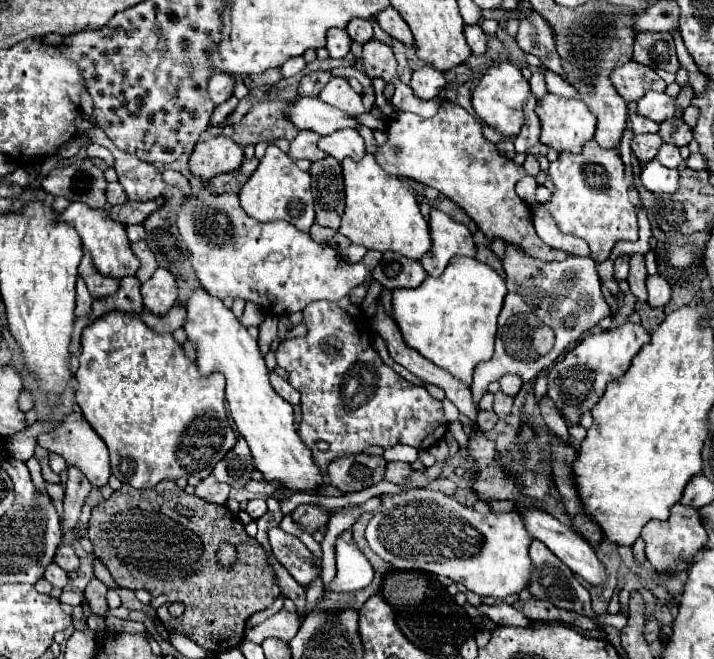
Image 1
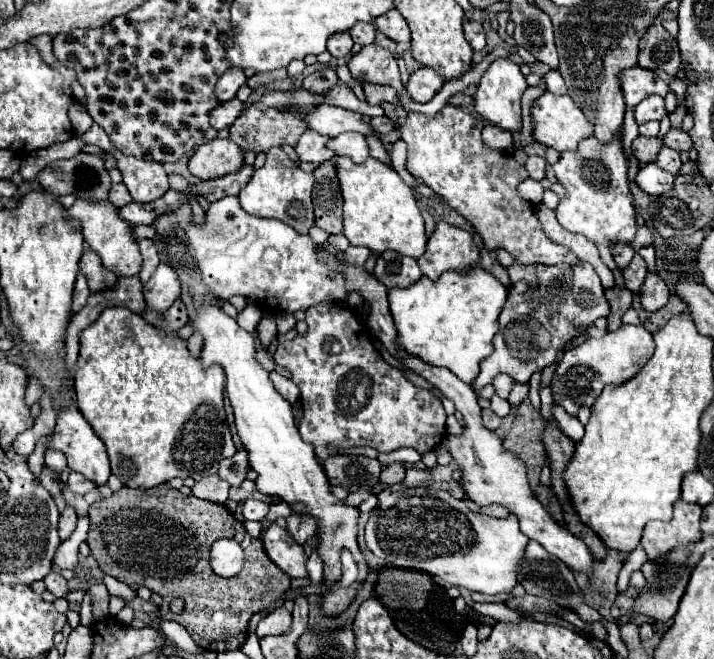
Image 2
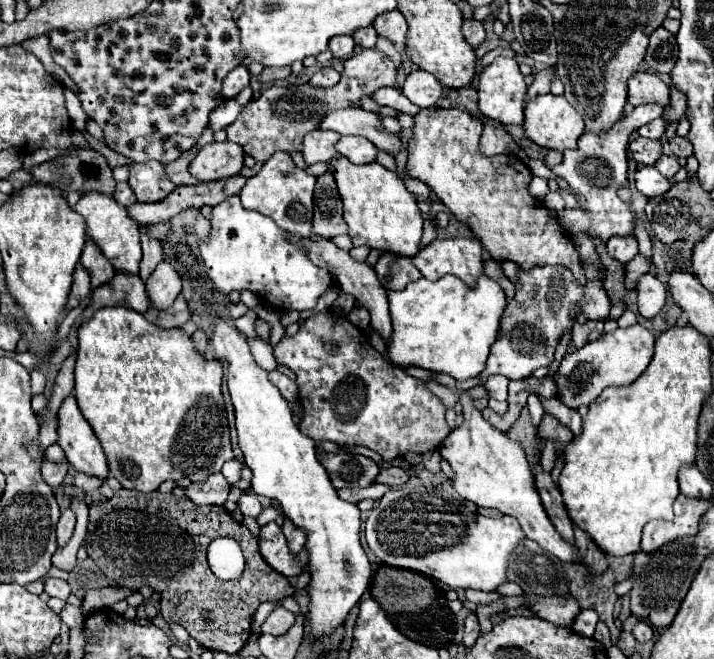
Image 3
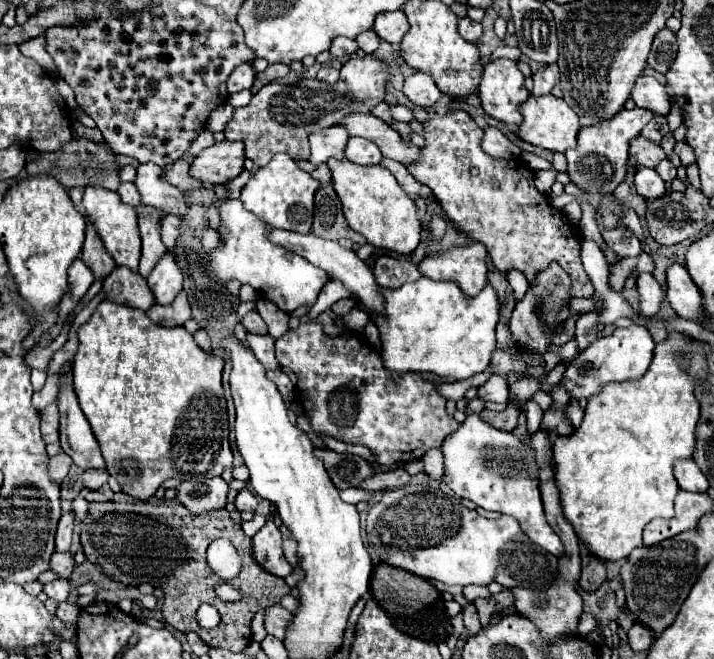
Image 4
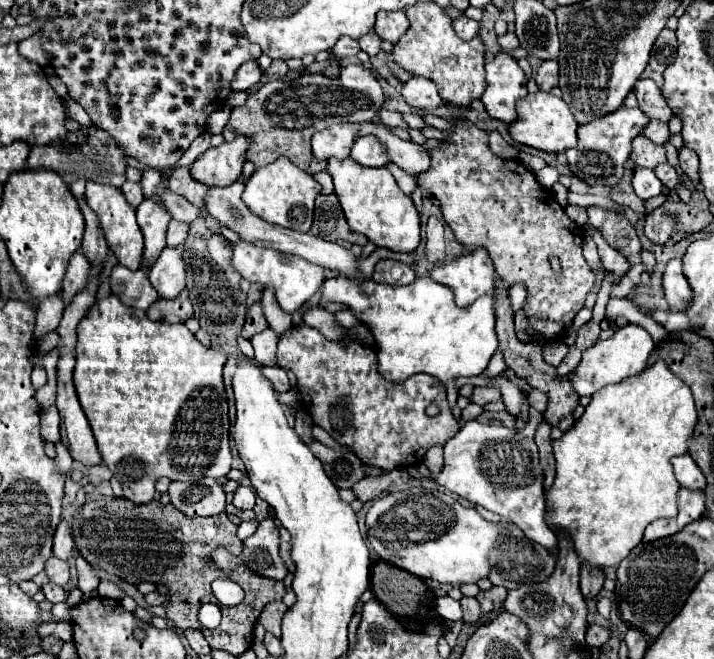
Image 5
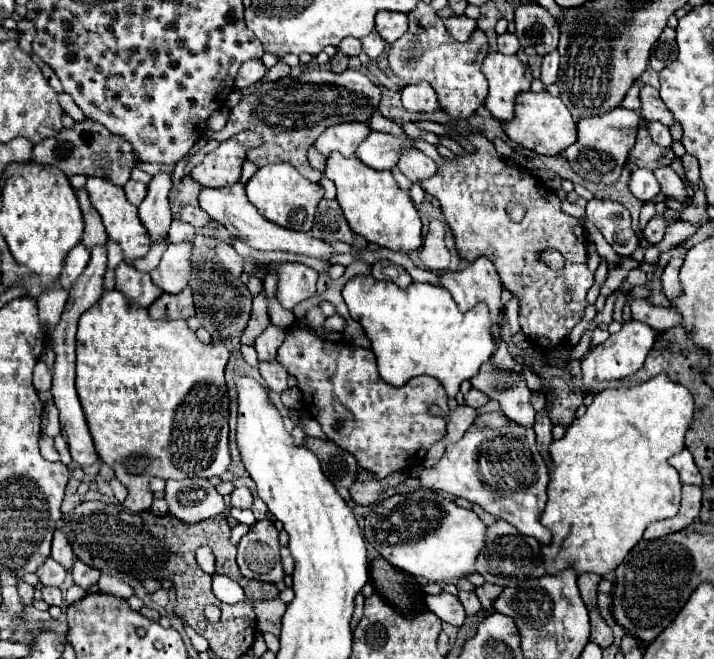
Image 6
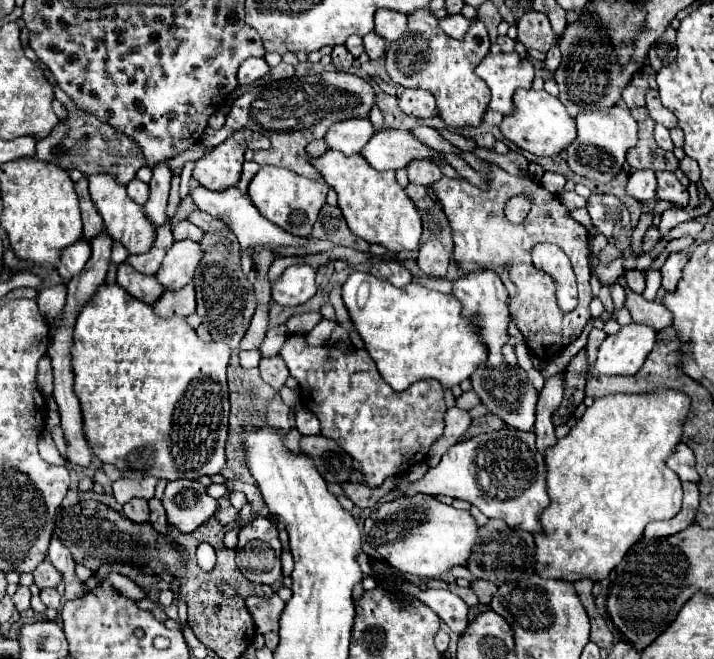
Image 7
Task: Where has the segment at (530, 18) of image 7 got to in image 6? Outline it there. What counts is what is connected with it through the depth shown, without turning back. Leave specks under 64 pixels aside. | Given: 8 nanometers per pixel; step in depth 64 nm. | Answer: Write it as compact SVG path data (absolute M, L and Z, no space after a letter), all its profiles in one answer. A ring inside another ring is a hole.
M526 4L516 10L516 36L520 44L532 46L540 56L556 50L558 26L554 18L538 4Z

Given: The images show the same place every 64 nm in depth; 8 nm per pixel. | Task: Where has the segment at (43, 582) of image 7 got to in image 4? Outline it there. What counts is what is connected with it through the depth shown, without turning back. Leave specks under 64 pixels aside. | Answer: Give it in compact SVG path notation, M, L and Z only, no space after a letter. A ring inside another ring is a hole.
M52 554L52 558L50 558L50 570L56 572L58 578L68 580L72 568L74 568L72 554Z

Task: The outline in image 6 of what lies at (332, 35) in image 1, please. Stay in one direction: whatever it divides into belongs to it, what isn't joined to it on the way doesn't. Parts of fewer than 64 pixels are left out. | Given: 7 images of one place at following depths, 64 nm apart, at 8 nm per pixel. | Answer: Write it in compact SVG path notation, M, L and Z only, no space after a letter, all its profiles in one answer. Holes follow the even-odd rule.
M344 38L342 42L340 42L340 46L338 46L340 50L344 50L348 56L358 56L360 54L360 50L362 50L362 44L360 44L360 40L358 38Z

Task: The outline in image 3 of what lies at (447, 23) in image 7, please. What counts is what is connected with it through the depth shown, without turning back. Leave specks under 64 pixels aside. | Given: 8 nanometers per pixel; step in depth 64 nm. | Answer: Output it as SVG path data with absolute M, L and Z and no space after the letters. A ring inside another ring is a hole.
M464 20L464 24L462 24L462 34L464 34L464 38L466 38L474 48L478 48L478 46L484 42L484 26L482 26L482 22Z

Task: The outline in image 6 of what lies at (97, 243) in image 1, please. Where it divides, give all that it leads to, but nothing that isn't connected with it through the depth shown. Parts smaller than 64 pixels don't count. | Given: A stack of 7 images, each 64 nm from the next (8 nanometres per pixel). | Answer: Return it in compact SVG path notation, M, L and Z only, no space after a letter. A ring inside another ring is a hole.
M88 178L88 184L86 184L86 190L88 190L88 196L90 196L90 202L92 206L98 210L98 214L102 216L102 222L104 222L104 228L108 232L108 238L110 240L116 240L122 250L124 250L124 262L132 264L134 260L146 256L146 252L150 250L150 238L148 238L148 230L144 230L144 224L140 222L138 218L138 208L132 206L128 200L126 200L126 194L124 194L124 188L112 184L110 180L106 178Z

